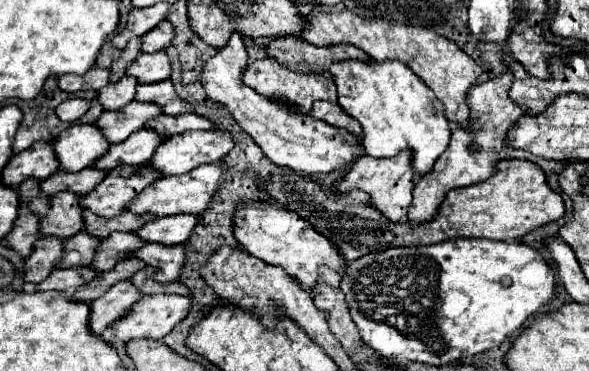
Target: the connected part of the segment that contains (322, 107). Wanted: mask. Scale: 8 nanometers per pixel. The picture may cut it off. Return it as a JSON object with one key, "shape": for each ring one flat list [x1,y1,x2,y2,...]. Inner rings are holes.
{"shape":[[316,100,312,104,312,110,310,110,310,116,318,118,318,120,324,120,328,122,330,126,336,126,336,128,344,128,356,136,362,136,362,126,348,114,344,114,342,106,336,104,336,102,328,102,328,100]]}

